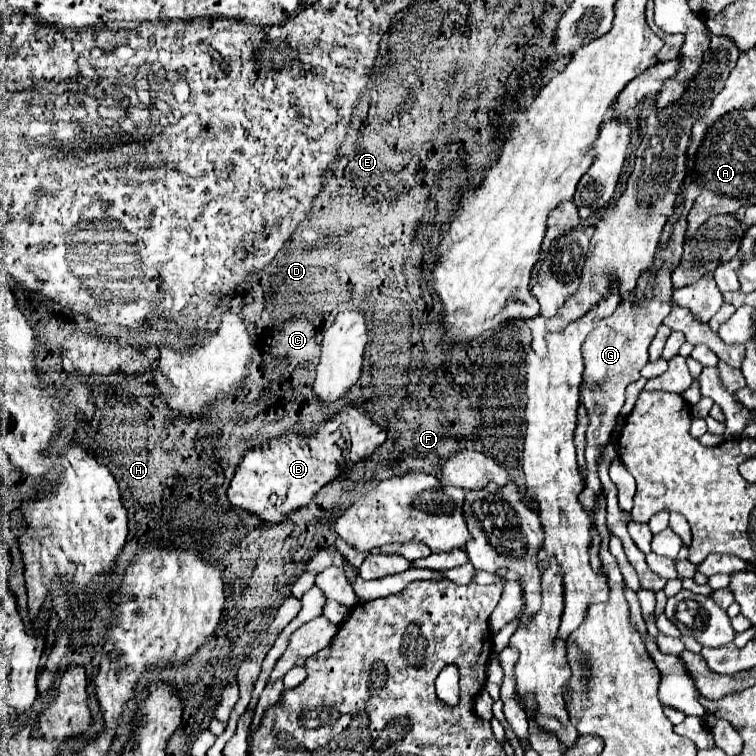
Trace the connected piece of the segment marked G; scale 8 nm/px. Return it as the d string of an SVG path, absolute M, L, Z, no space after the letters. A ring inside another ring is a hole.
M690 184L686 190L686 204L684 204L686 210L674 224L674 234L670 236L668 246L664 250L656 252L654 268L650 272L650 274L654 274L654 278L646 278L646 274L642 274L638 288L634 290L634 296L628 302L622 302L612 316L602 320L598 324L598 328L588 334L586 344L582 346L582 356L584 356L586 368L584 368L584 378L580 384L580 400L588 408L590 426L586 430L586 466L584 466L586 482L584 482L584 490L578 496L578 502L582 504L582 508L586 510L586 514L590 518L594 518L594 504L598 502L598 498L604 492L602 482L598 478L598 464L602 458L602 450L608 444L610 434L620 416L620 410L624 404L624 390L628 384L632 384L640 378L640 370L648 364L648 346L650 346L652 338L656 336L658 326L672 310L670 296L672 296L674 288L672 288L670 274L680 264L682 244L684 244L684 234L686 234L686 212L690 212L696 198L698 198L698 186ZM634 302L644 304L644 306L632 306Z

